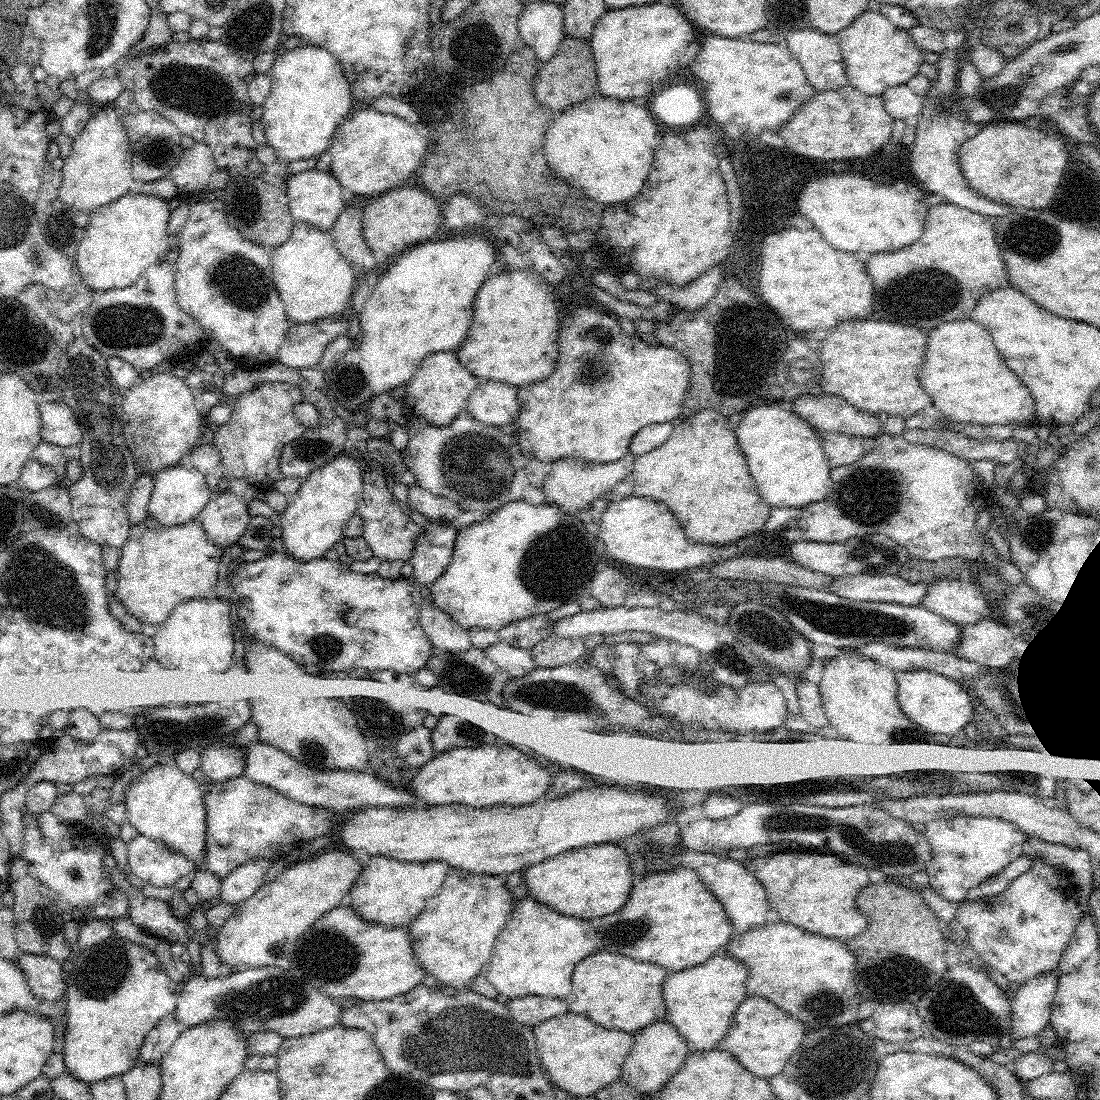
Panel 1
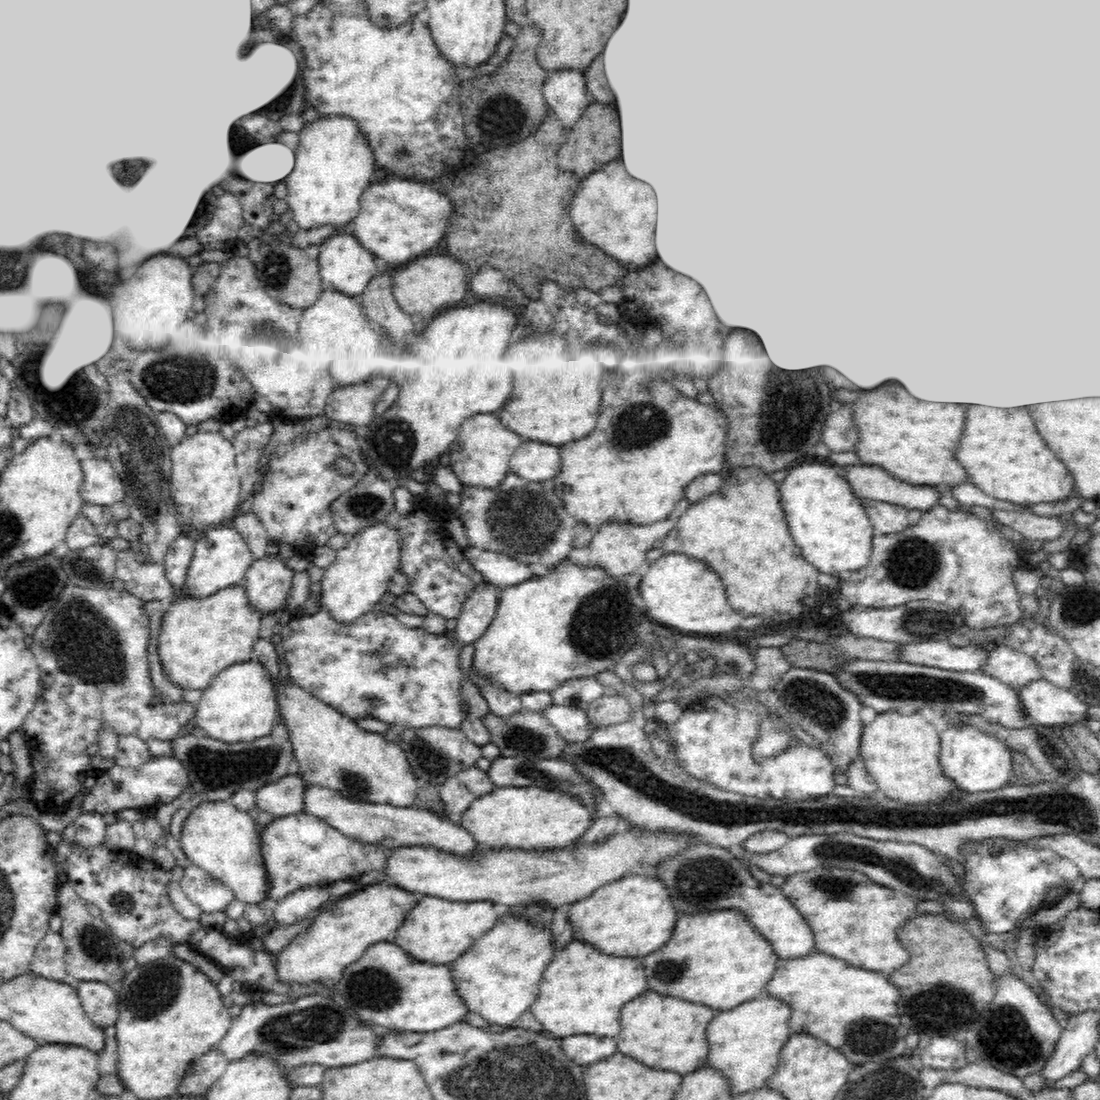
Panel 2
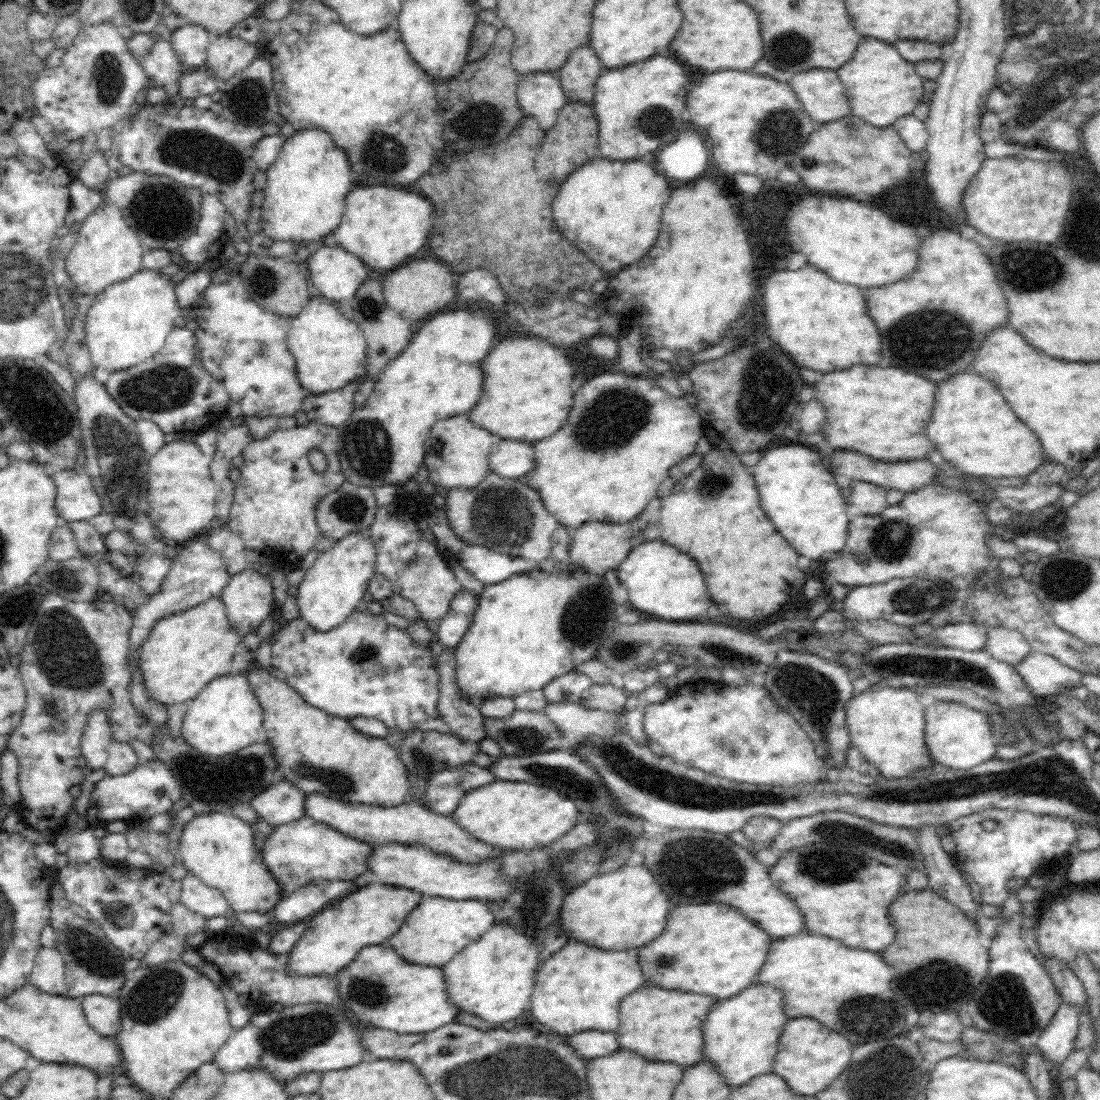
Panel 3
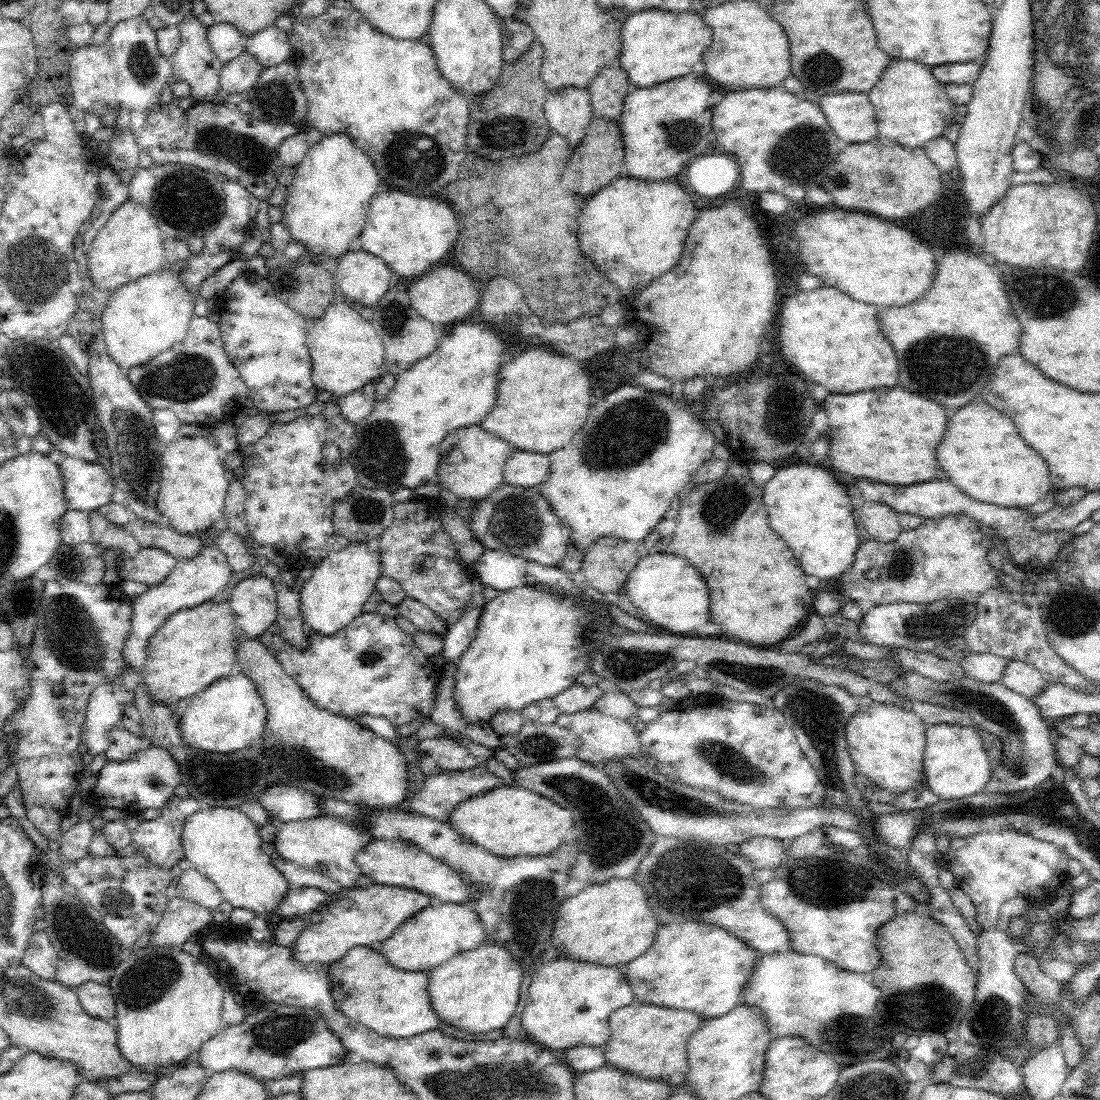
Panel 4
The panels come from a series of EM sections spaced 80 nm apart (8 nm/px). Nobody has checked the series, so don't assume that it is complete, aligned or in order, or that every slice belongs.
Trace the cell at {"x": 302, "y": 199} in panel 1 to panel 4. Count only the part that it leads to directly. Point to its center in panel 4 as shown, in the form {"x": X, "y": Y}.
{"x": 364, "y": 280}

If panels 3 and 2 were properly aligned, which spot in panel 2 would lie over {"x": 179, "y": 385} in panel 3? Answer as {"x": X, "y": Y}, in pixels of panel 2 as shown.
{"x": 206, "y": 376}

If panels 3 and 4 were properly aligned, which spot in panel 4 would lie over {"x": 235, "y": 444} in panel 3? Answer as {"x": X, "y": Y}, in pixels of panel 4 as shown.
{"x": 251, "y": 438}

